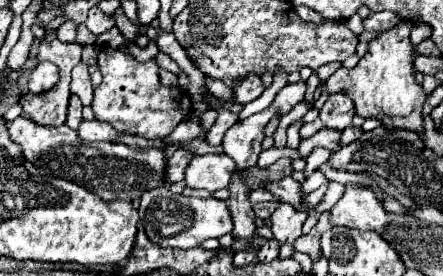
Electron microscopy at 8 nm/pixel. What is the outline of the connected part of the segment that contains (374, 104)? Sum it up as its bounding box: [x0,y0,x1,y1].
[320,20,426,141]

